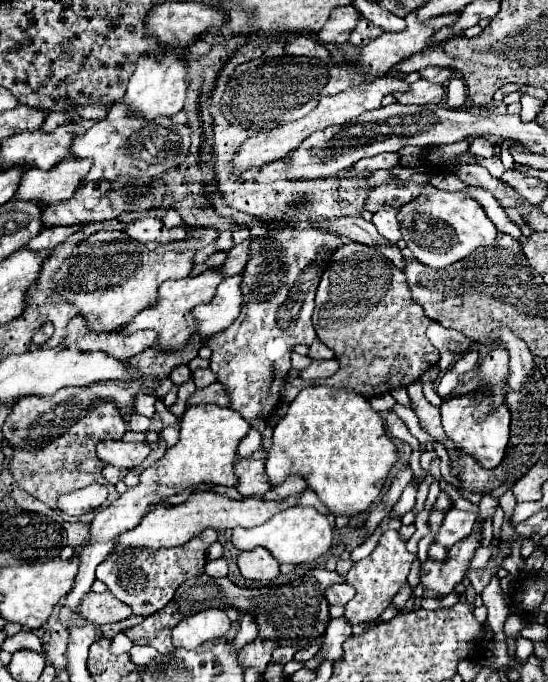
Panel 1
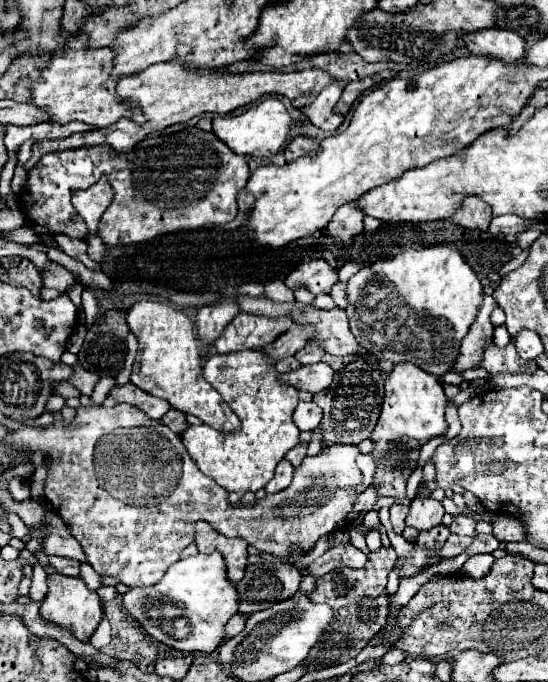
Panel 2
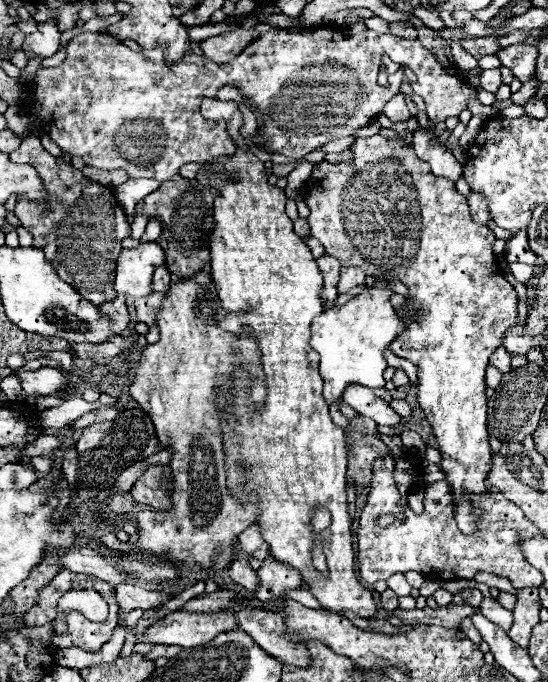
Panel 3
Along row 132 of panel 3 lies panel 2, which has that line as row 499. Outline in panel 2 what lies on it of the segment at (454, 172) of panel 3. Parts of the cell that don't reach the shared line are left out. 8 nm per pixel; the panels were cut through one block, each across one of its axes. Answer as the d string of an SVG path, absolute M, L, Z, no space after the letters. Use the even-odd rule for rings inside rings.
M416 496L410 504L410 512L406 516L406 524L414 526L416 530L430 530L442 522L444 506L434 498Z

